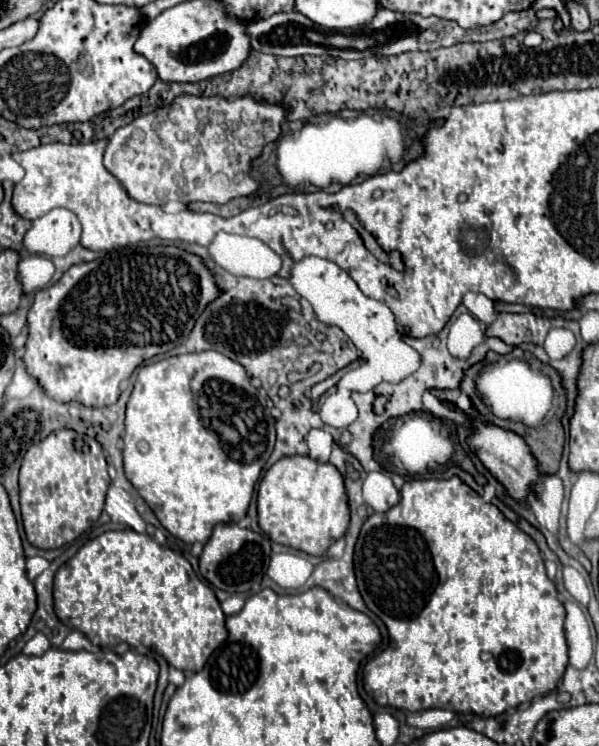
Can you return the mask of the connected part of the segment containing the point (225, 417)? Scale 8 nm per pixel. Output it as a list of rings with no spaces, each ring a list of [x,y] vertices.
[[[194,352],[194,354],[180,354],[180,356],[172,356],[172,358],[164,358],[160,362],[152,362],[140,368],[138,376],[136,376],[136,384],[132,390],[132,396],[128,400],[128,408],[126,408],[126,430],[124,430],[124,470],[126,470],[126,478],[132,482],[132,486],[138,490],[138,494],[146,500],[146,504],[152,508],[152,512],[156,514],[156,518],[160,520],[160,524],[176,538],[180,538],[182,542],[194,544],[206,544],[214,526],[220,522],[240,522],[246,512],[248,512],[248,504],[252,500],[254,494],[254,486],[260,478],[260,472],[266,464],[266,460],[272,454],[274,448],[274,418],[270,414],[268,408],[268,396],[266,392],[260,388],[254,388],[250,384],[250,378],[246,374],[246,370],[230,360],[228,356],[220,354],[220,352]]]

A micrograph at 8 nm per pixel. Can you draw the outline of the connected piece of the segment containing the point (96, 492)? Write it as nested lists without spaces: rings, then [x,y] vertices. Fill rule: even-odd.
[[[56,430],[40,444],[34,444],[26,452],[20,468],[20,506],[28,542],[36,548],[50,550],[72,542],[84,530],[88,530],[104,510],[104,498],[110,486],[110,476],[106,468],[108,466],[102,458],[102,450],[94,444],[94,440],[90,440],[88,436],[78,436],[74,430]]]

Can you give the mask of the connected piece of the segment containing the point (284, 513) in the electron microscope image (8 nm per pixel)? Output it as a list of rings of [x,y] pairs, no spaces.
[[[308,456],[280,458],[262,478],[258,490],[258,522],[260,528],[278,544],[322,556],[346,534],[350,524],[348,496],[344,478],[332,464],[322,464]]]

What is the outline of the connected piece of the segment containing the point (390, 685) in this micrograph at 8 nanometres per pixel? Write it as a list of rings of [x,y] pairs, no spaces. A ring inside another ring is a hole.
[[[458,476],[448,480],[408,480],[402,486],[402,500],[394,508],[384,514],[372,514],[364,528],[360,530],[356,552],[354,552],[354,568],[358,578],[358,590],[366,602],[366,606],[386,624],[390,638],[394,640],[394,648],[382,652],[382,658],[372,658],[364,666],[364,690],[370,698],[374,698],[380,706],[398,708],[404,712],[420,712],[430,708],[446,708],[454,712],[472,712],[484,718],[498,716],[510,708],[520,706],[522,702],[530,702],[536,694],[548,694],[556,690],[558,680],[562,680],[564,670],[568,666],[568,644],[564,636],[564,604],[558,600],[558,590],[554,582],[548,578],[542,554],[536,542],[524,534],[516,524],[504,518],[504,514],[494,506],[486,504],[480,494],[476,494],[468,484],[464,484]]]

